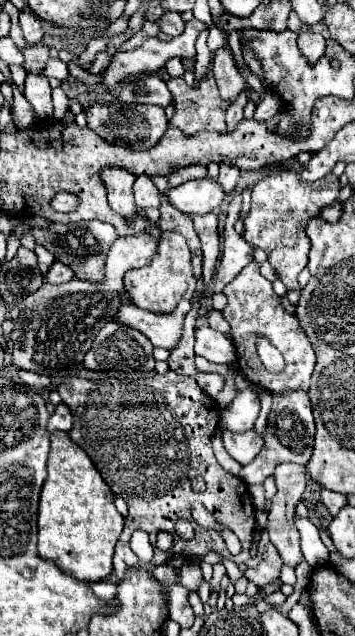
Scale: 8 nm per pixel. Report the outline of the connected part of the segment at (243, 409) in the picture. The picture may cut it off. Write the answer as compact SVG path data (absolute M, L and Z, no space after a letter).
M246 388L222 412L222 422L232 432L244 432L244 430L254 428L254 422L256 422L258 414L260 414L258 394L252 388Z

